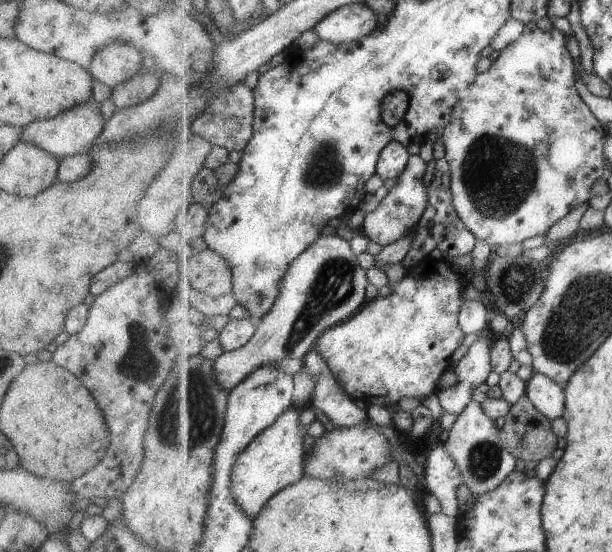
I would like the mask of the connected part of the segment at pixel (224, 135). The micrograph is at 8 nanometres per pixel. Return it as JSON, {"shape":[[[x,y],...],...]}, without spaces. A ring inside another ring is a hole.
{"shape":[[[243,82],[233,88],[229,93],[224,93],[217,98],[194,122],[189,126],[195,135],[207,138],[213,145],[223,147],[228,151],[241,150],[249,145],[253,139],[256,120],[256,107],[254,104],[254,92]]]}

